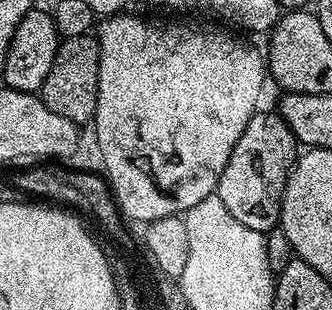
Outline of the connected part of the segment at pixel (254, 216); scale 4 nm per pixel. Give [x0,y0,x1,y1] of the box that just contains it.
[215,112,297,235]

